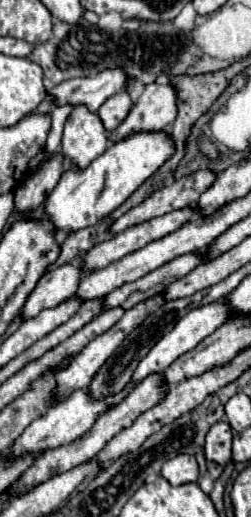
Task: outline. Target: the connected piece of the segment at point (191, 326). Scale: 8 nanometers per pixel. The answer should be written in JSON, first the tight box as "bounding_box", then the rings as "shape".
{"bounding_box":[131,301,229,385],"shape":[[[219,301],[219,303],[211,303],[211,305],[205,305],[205,307],[197,307],[193,311],[189,311],[183,319],[179,319],[179,323],[173,327],[173,331],[169,331],[167,335],[163,335],[157,345],[153,347],[153,351],[149,351],[149,355],[145,355],[145,359],[139,363],[139,367],[135,369],[133,373],[133,379],[131,383],[137,385],[141,383],[145,377],[153,375],[153,373],[161,373],[165,371],[165,367],[169,367],[177,357],[181,357],[183,353],[191,351],[193,347],[199,345],[199,341],[203,341],[207,335],[211,335],[219,325],[223,325],[225,321],[229,319],[229,309],[225,307],[225,301]]]}

